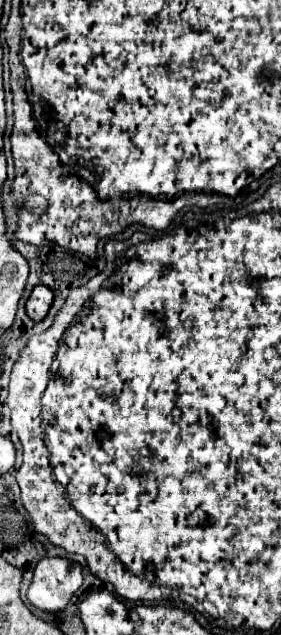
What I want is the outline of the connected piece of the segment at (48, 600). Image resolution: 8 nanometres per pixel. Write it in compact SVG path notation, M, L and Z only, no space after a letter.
M44 557L34 569L28 601L40 611L62 611L82 585L82 567L64 557Z

